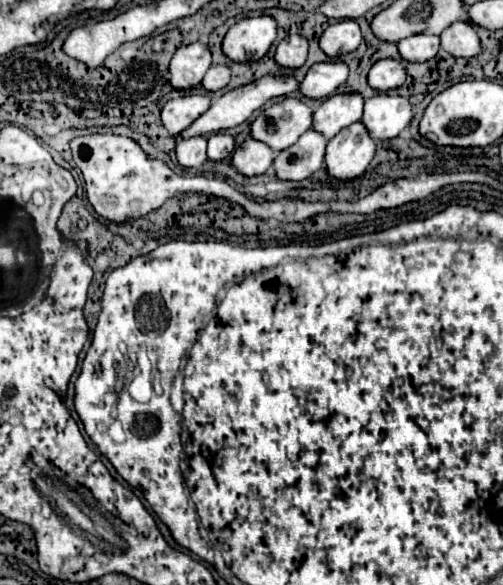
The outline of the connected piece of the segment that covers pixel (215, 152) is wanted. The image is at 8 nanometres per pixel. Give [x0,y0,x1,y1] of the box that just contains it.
[208,132,234,160]

